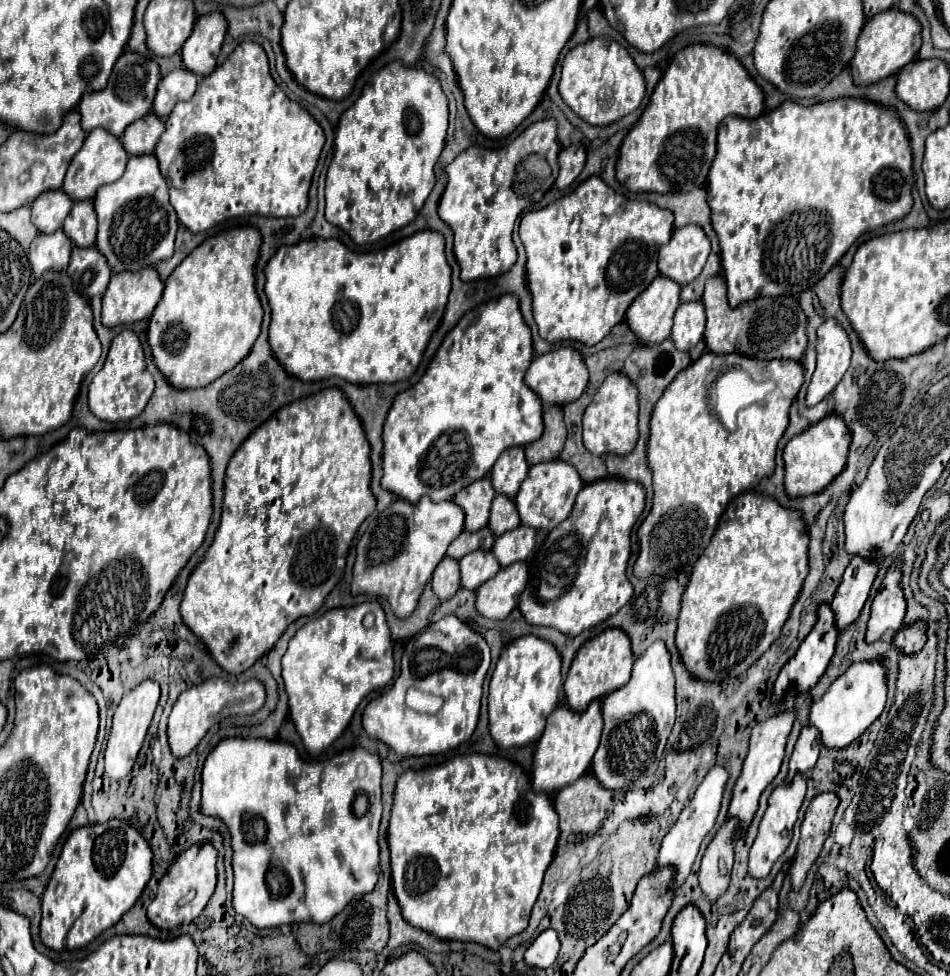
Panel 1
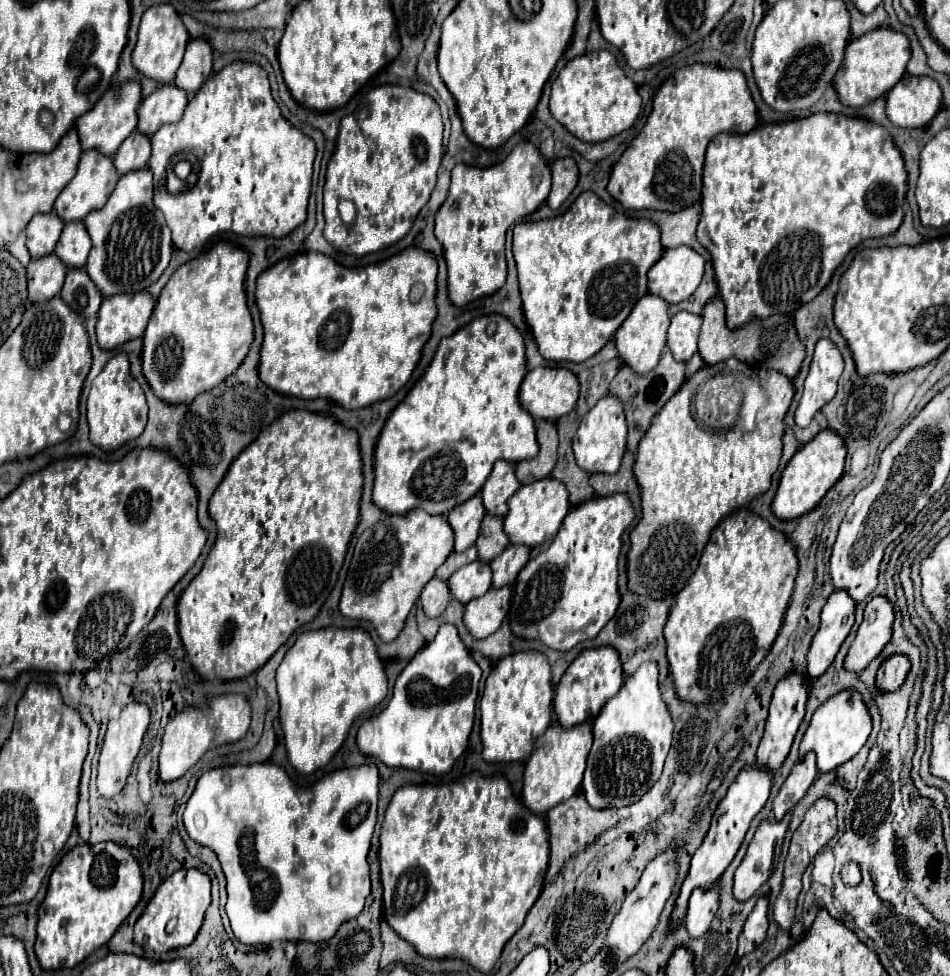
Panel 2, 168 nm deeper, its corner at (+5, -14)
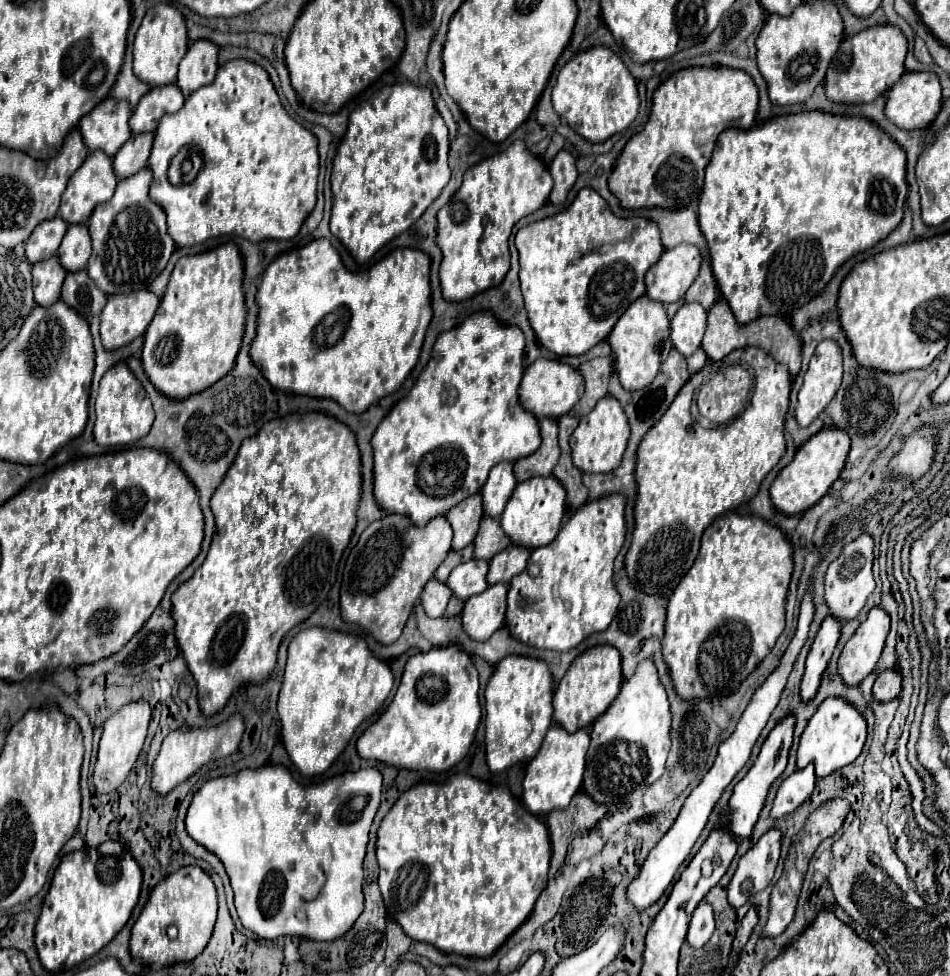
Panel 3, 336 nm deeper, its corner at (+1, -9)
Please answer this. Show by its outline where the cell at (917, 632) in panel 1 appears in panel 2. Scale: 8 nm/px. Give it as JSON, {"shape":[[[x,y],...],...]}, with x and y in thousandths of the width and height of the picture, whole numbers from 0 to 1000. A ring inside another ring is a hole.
{"shape":[[[939,670],[924,684],[922,701],[931,709],[945,707],[952,701],[956,689],[958,689],[958,676],[952,670]]]}

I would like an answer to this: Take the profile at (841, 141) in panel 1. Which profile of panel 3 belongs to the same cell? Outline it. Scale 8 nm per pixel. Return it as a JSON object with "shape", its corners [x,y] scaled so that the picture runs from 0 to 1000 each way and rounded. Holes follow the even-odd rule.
{"shape":[[[846,114],[825,120],[815,120],[804,124],[802,128],[794,128],[792,132],[764,132],[758,136],[754,151],[749,155],[747,167],[743,171],[741,194],[735,208],[735,228],[745,247],[747,255],[747,269],[749,280],[754,284],[756,296],[762,298],[762,306],[766,308],[768,317],[775,323],[775,329],[785,333],[802,323],[832,323],[836,317],[842,317],[853,306],[865,300],[878,278],[901,259],[907,259],[920,253],[924,247],[933,245],[949,226],[952,206],[954,206],[954,157],[952,153],[937,144],[937,140],[920,128],[916,122],[909,120],[888,120],[888,118],[874,118],[865,114]]]}

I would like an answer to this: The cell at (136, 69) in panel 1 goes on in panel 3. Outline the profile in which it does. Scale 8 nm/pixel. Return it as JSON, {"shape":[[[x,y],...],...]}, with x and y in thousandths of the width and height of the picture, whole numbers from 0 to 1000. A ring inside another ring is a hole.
{"shape":[[[112,99],[84,124],[84,136],[91,144],[93,155],[109,155],[120,161],[124,153],[137,142],[137,118],[139,110],[133,103]]]}

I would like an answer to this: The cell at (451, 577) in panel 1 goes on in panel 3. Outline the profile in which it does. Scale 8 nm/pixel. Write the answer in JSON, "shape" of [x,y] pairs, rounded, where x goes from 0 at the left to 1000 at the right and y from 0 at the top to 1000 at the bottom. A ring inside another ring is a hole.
{"shape":[[[453,593],[444,606],[442,616],[444,616],[444,622],[451,632],[465,632],[474,612],[476,612],[476,606],[472,603],[472,599],[467,599],[459,593]]]}

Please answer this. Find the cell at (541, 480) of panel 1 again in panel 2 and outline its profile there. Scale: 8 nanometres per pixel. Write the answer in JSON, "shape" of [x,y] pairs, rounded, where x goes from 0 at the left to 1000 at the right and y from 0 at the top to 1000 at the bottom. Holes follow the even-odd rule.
{"shape":[[[573,490],[560,496],[552,496],[545,500],[545,504],[535,514],[537,523],[531,531],[531,543],[535,545],[535,551],[539,557],[552,557],[552,559],[568,559],[577,557],[592,541],[592,535],[596,527],[600,525],[600,512],[596,506],[596,498],[583,490]]]}

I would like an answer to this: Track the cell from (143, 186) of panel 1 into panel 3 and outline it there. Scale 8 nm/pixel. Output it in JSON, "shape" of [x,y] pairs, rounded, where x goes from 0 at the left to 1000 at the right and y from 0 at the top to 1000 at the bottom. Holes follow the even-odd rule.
{"shape":[[[156,171],[139,181],[126,183],[120,202],[103,210],[93,224],[97,261],[91,278],[112,302],[154,296],[171,280],[185,253],[175,239],[175,220],[156,202],[158,188],[160,177]]]}

